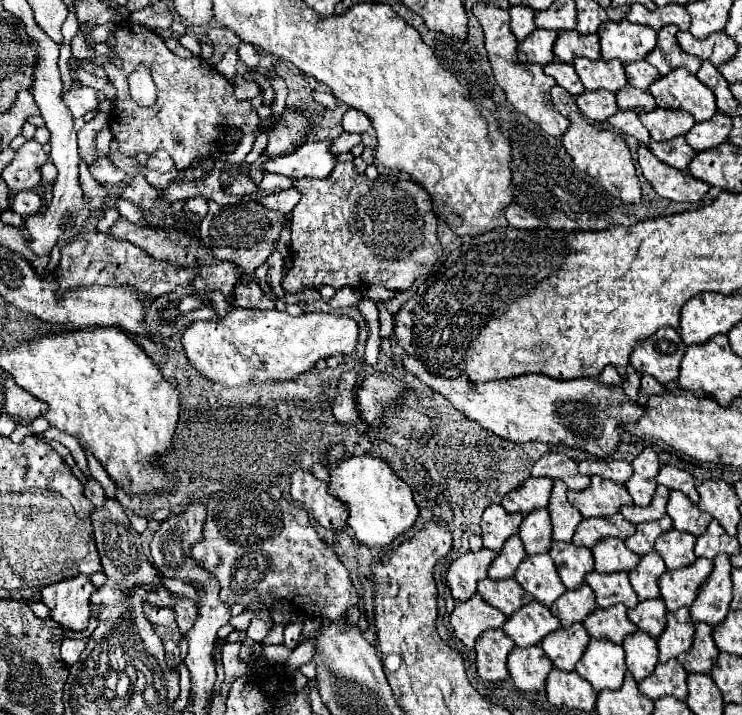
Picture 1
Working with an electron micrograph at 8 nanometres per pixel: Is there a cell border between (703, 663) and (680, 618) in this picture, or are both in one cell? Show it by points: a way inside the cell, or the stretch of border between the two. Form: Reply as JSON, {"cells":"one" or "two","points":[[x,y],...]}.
{"cells":"two","points":[[678,658],[679,656],[681,656],[682,653],[687,653],[692,648],[692,643],[694,642],[696,630],[695,624]]}

